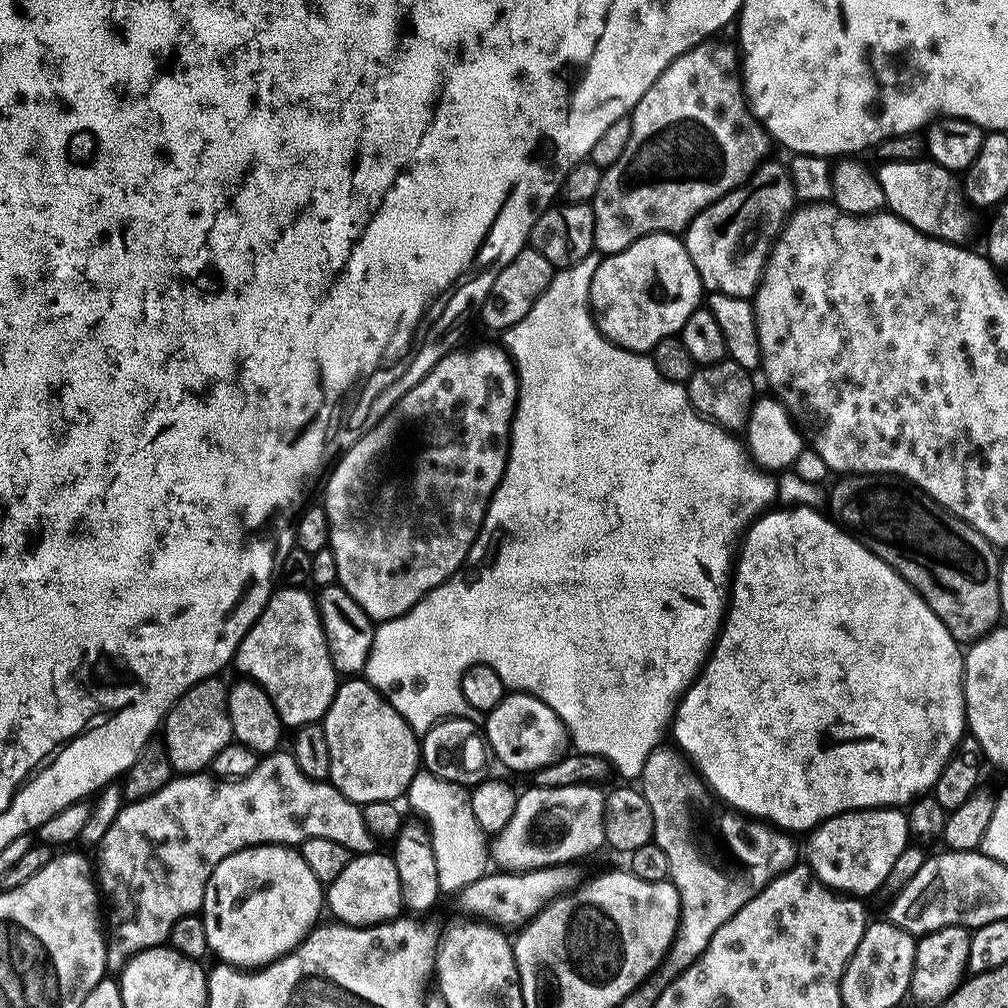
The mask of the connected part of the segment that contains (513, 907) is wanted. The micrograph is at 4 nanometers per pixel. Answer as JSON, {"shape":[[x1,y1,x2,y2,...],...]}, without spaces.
{"shape":[[564,866,533,868,526,872,496,870,493,876,491,874,480,876,473,884,463,888,464,904,472,911,469,913,475,917,485,918,505,929,512,927,515,929,526,924,560,893,573,887,572,874,568,870,570,869]]}

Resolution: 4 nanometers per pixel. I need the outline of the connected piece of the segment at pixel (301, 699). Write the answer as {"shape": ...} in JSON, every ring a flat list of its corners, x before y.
{"shape":[[304,586,277,587,234,657,234,668,266,690,288,730,323,721,338,687,338,673,332,665,316,596,308,590]]}

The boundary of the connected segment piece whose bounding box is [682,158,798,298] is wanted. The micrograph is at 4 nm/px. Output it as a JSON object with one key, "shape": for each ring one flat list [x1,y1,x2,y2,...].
{"shape":[[765,159,757,165,744,183,715,200,710,206,706,206,706,210,702,210,688,223,683,233,682,239,690,254,690,262,694,262,694,270,698,270,700,280,708,292,755,297,760,280,764,277,764,268,768,265,768,253,798,204,791,173,783,163,780,165,772,159]]}

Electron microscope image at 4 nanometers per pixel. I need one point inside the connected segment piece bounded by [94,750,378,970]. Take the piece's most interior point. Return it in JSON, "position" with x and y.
{"position":[155,862]}

